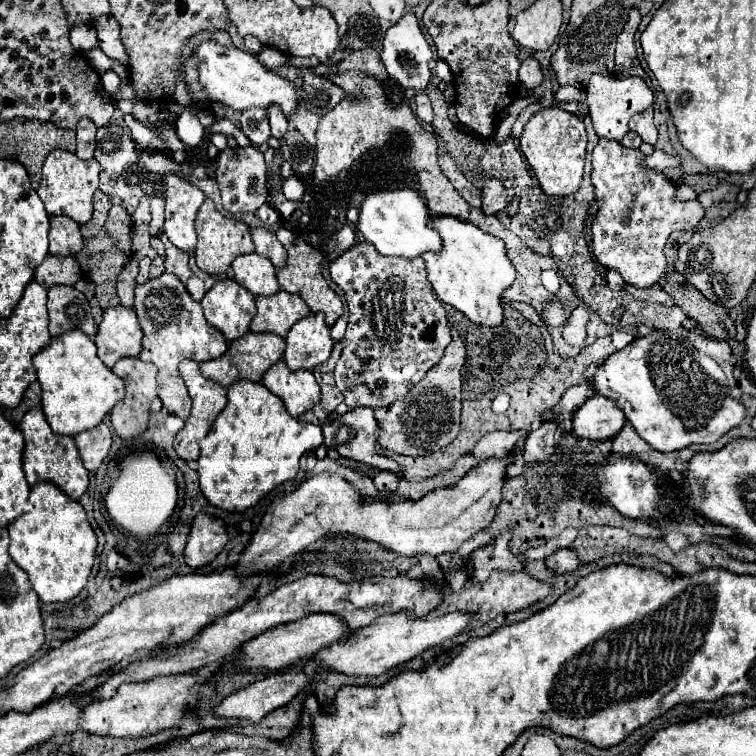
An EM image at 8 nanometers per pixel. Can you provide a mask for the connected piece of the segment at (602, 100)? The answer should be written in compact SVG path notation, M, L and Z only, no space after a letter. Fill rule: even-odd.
M592 75L588 87L586 87L586 97L588 97L588 109L590 117L594 117L594 131L598 137L604 139L614 139L620 141L622 135L628 131L628 121L634 113L640 113L648 109L654 101L652 91L644 83L642 77L626 77L618 79L612 75Z

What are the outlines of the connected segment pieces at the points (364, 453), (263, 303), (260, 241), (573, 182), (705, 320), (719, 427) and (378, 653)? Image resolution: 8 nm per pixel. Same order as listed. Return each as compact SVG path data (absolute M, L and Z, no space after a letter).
M370 407L350 409L348 413L344 413L342 417L334 419L328 425L324 425L322 429L324 429L324 445L328 449L338 451L342 457L350 457L354 461L366 463L366 465L376 467L376 469L388 469L388 471L394 471L398 475L402 473L400 465L396 465L394 461L390 461L388 457L384 457L376 451L376 447L378 447L378 423L376 423L376 417L374 417L374 409L370 409Z
M286 291L256 297L256 307L258 313L250 323L250 331L276 333L280 337L286 337L290 327L310 313L300 295L292 295Z
M254 227L252 241L256 245L256 253L268 257L274 263L274 267L284 267L286 249L282 247L282 243L276 239L276 235L272 231L268 231L266 227Z
M560 107L540 109L524 125L524 133L520 137L520 149L526 155L528 163L534 167L538 183L546 195L576 193L582 181L584 155L586 155L586 131L584 131L584 123L580 121L580 117Z
M668 257L668 269L662 281L662 289L674 299L674 303L694 319L710 337L714 339L732 339L736 335L734 321L730 319L728 311L712 301L708 301L696 287L692 287L684 275L676 273L674 257Z
M646 335L616 351L594 373L594 387L600 395L616 399L638 435L656 451L678 451L694 443L716 443L746 417L746 407L732 397L732 389L720 365L670 337Z
M406 611L390 613L380 617L376 623L356 629L348 641L340 641L334 647L326 647L326 651L320 651L316 655L316 661L326 665L328 669L346 673L346 675L382 675L400 663L406 663L418 655L422 655L426 649L442 645L444 641L454 639L462 631L468 629L476 615L468 615L464 611L452 611L438 615L436 619L420 619L412 617Z

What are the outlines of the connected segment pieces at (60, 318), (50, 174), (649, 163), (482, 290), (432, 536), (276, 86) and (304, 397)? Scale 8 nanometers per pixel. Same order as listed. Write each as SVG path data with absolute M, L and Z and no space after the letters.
M54 285L48 289L50 335L56 337L70 329L80 329L88 337L96 337L96 323L90 315L90 303L84 293L68 285Z
M54 149L42 169L42 181L38 187L38 195L46 207L48 215L66 215L76 223L86 223L92 217L92 195L98 189L98 173L100 165L96 159L82 161L74 153L64 149Z
M654 151L652 155L648 155L648 157L644 157L644 159L642 159L642 165L644 165L644 167L648 167L648 169L664 171L666 167L678 167L678 165L680 165L680 161L678 161L676 157L672 157L672 155L662 153L662 151Z
M436 217L436 231L440 231L444 251L422 255L428 269L428 281L440 301L462 311L472 323L498 327L504 321L502 293L514 283L516 269L508 259L502 239L484 233L474 223L452 217Z
M512 457L488 459L466 473L454 487L430 491L420 501L400 501L390 505L362 503L358 491L340 475L322 473L310 477L292 493L274 499L248 547L240 555L240 561L234 565L236 575L242 581L250 577L270 577L278 571L280 563L286 563L288 559L292 561L296 553L330 533L360 535L402 555L428 553L436 557L440 553L456 553L464 541L486 529L494 519L506 467L510 463Z
M204 39L200 45L194 47L192 55L198 67L198 83L210 101L220 101L222 105L236 111L244 111L248 107L266 109L270 105L280 105L286 117L290 117L296 111L298 93L294 85L284 77L280 77L278 73L262 67L252 53L242 51L236 45L226 47L214 39Z
M284 361L274 363L262 377L262 383L278 395L292 417L300 417L320 401L320 387L308 369L290 371Z

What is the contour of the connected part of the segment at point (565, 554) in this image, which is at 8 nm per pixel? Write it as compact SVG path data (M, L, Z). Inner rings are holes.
M558 549L550 557L546 557L546 567L556 573L572 573L580 567L580 561L574 549Z

